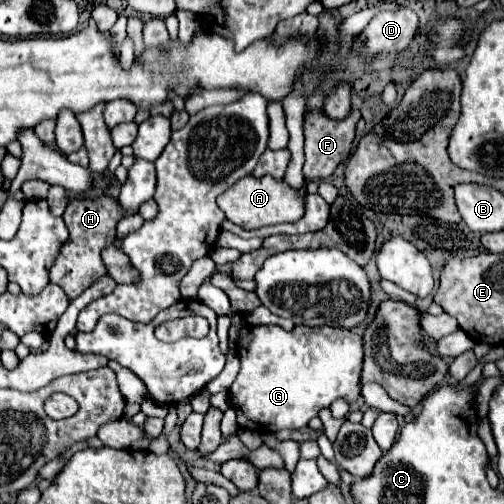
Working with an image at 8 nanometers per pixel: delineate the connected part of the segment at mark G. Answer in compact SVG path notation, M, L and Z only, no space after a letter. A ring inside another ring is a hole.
M298 324L294 330L286 332L280 326L250 326L240 328L240 338L236 346L240 358L240 374L230 388L230 402L238 414L240 428L252 430L300 430L304 428L322 408L338 398L344 398L348 404L354 404L360 398L360 370L362 370L362 338L344 330L342 326L304 326Z

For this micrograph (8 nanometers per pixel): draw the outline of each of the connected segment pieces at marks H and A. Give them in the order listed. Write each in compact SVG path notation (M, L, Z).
M100 194L94 198L74 198L68 202L64 212L64 222L70 232L70 238L64 242L56 262L50 268L50 282L60 286L64 294L74 300L84 290L94 286L102 276L108 274L106 264L102 262L102 250L112 246L116 240L116 222L124 216L122 204L110 194Z
M246 176L236 182L230 190L218 196L218 206L224 210L226 218L234 224L247 230L262 228L262 226L276 226L284 222L296 222L304 214L304 192L290 190L286 182L274 178L254 178Z

